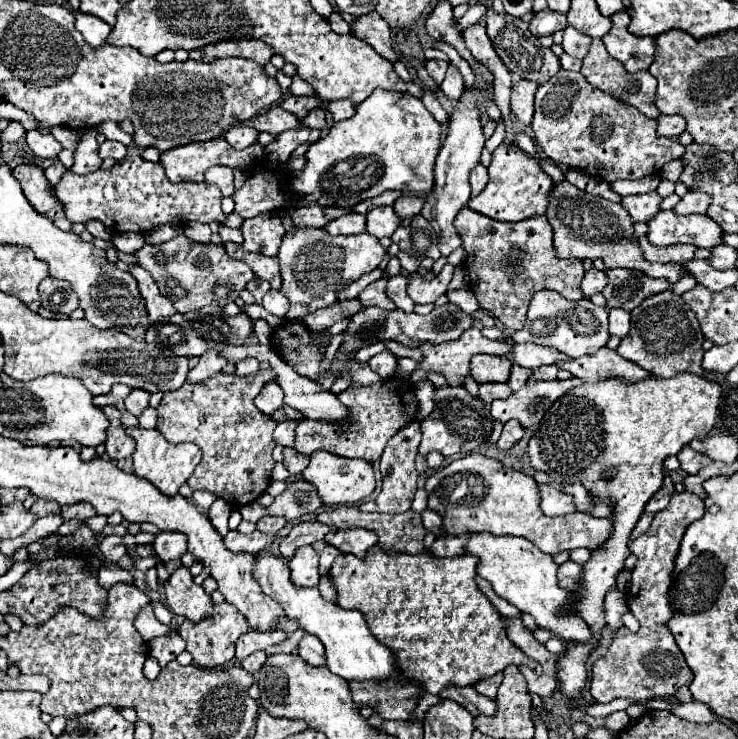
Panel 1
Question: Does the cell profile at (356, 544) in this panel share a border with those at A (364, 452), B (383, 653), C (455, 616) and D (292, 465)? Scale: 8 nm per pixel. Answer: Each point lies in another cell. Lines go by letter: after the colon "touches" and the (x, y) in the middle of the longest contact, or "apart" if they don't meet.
A: apart
B: apart
C: touches (357, 555)
D: apart

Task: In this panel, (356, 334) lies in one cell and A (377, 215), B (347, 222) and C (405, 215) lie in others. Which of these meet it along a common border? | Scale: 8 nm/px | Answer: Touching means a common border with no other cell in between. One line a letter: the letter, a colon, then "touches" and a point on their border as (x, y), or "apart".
A: apart
B: apart
C: apart

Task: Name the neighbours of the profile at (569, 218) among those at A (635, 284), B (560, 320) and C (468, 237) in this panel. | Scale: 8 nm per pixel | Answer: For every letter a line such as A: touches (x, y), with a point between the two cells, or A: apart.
A: touches (642, 271)
B: apart
C: touches (553, 243)

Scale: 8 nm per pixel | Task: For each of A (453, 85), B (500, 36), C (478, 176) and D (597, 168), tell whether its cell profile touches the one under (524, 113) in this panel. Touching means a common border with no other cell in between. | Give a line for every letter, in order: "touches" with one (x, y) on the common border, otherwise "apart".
A: apart
B: touches (531, 80)
C: apart
D: touches (533, 104)

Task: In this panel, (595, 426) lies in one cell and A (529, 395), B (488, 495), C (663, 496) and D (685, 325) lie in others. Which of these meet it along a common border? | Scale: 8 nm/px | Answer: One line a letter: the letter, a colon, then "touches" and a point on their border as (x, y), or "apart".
A: touches (550, 406)
B: touches (607, 539)
C: touches (654, 492)
D: touches (679, 373)

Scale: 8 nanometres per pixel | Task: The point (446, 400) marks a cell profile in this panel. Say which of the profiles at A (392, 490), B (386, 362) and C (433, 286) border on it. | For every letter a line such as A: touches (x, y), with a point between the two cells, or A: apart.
A: touches (421, 438)
B: apart
C: apart

